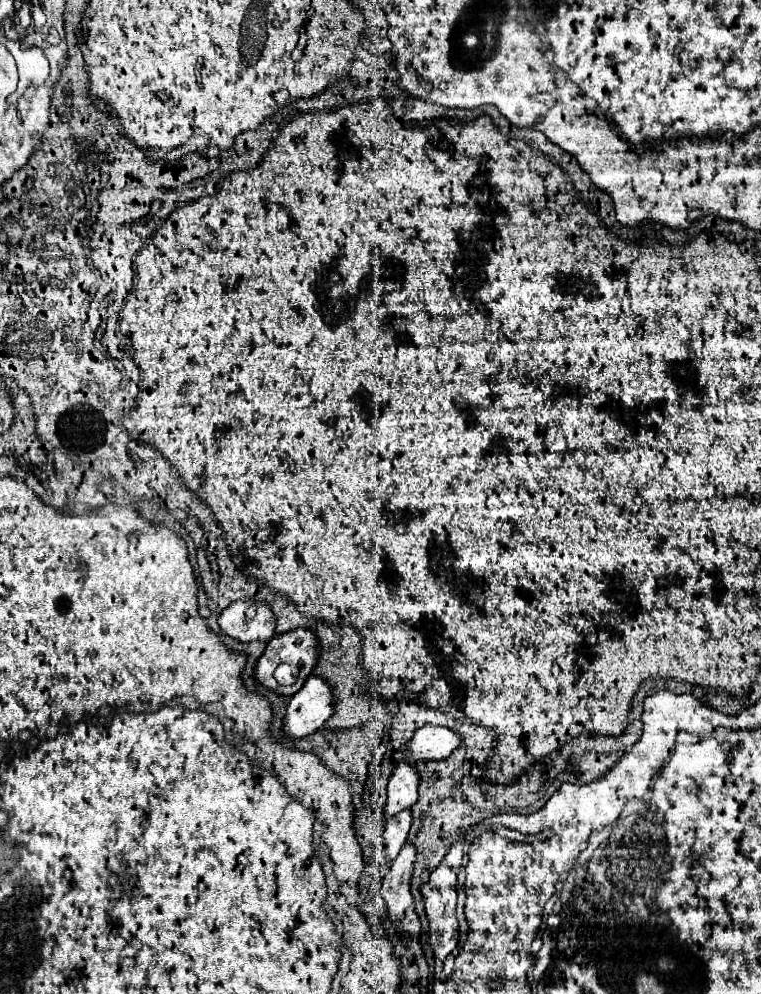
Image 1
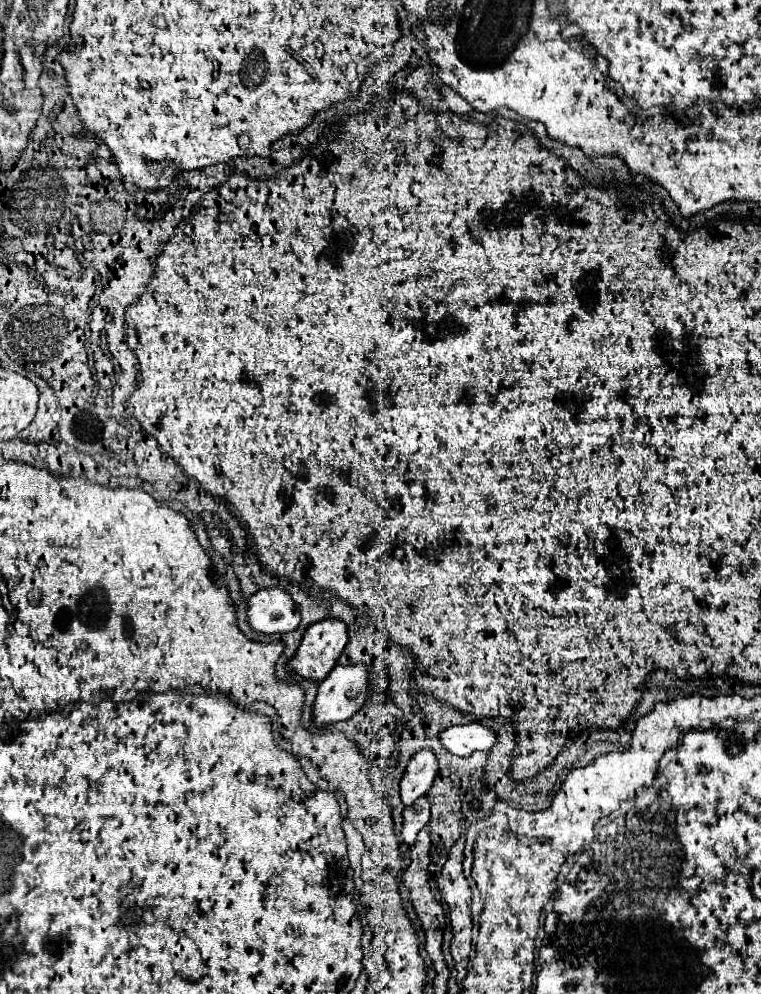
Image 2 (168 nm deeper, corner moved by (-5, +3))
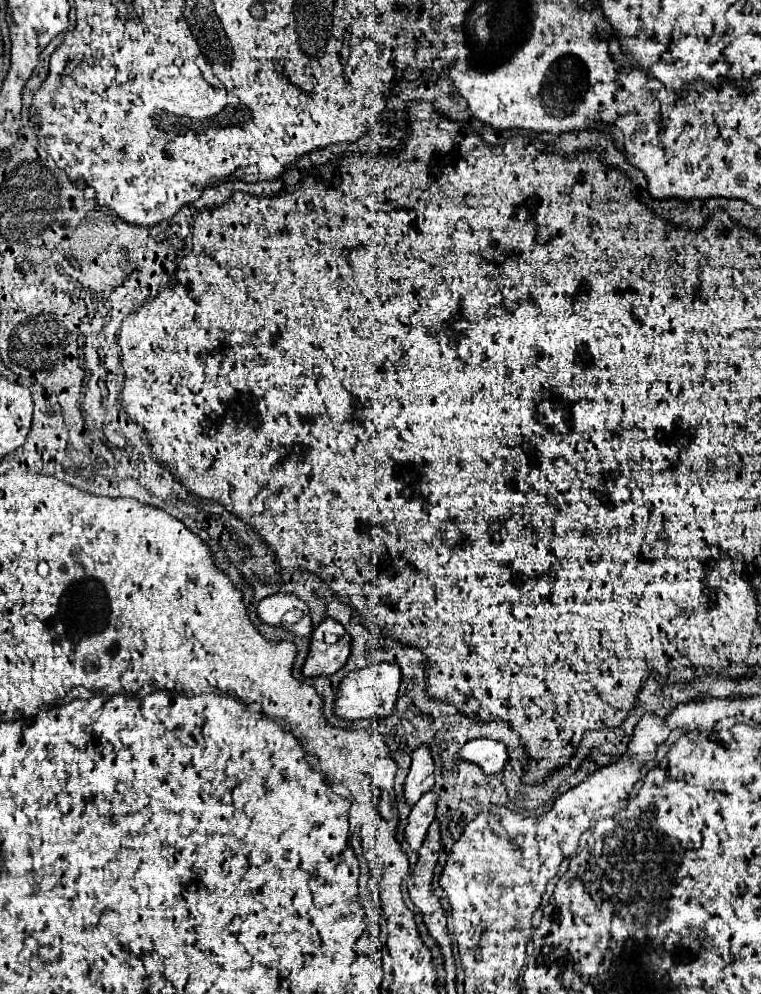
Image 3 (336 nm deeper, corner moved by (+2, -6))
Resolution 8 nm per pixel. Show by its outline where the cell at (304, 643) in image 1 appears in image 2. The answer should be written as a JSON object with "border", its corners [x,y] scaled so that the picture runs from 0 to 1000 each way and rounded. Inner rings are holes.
{"border":[[[427,623],[406,629],[388,659],[377,667],[377,677],[398,683],[422,685],[440,671],[443,661],[456,649],[456,631],[445,623]]]}

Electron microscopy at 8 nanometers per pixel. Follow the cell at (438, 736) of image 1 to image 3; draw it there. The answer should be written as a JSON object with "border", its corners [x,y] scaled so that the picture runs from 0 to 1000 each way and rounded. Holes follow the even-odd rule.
{"border":[[[628,742],[618,744],[615,748],[607,751],[602,761],[612,767],[628,769],[639,779],[654,779],[668,767],[668,755],[660,746],[641,744],[641,742]]]}

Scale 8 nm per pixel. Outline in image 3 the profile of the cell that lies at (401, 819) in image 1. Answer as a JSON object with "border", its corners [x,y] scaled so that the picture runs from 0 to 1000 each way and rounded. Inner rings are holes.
{"border":[[[565,795],[541,811],[536,831],[534,831],[534,847],[539,849],[541,855],[552,855],[562,831],[573,823],[573,807],[576,807],[576,799]]]}

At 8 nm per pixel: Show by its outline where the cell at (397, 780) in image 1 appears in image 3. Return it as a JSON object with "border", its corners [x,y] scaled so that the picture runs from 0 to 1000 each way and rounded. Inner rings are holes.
{"border":[[[552,751],[541,759],[541,771],[531,787],[531,799],[539,811],[544,811],[557,797],[570,791],[570,765],[562,751]]]}

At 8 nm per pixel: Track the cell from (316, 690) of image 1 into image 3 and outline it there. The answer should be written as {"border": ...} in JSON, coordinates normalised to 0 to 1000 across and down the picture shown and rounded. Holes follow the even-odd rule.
{"border":[[[497,666],[489,670],[481,670],[476,674],[465,674],[457,680],[452,680],[449,688],[444,690],[444,702],[442,702],[442,718],[452,724],[470,724],[470,722],[507,722],[515,718],[518,708],[523,704],[523,692],[526,692],[526,670],[515,666]]]}

